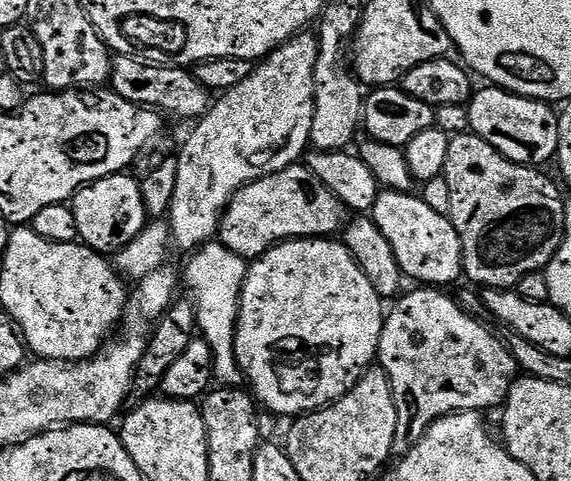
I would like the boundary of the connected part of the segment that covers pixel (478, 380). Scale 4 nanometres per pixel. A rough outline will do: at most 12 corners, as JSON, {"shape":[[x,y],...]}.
{"shape":[[442,289],[385,312],[394,455],[440,417],[501,408],[509,346]]}

